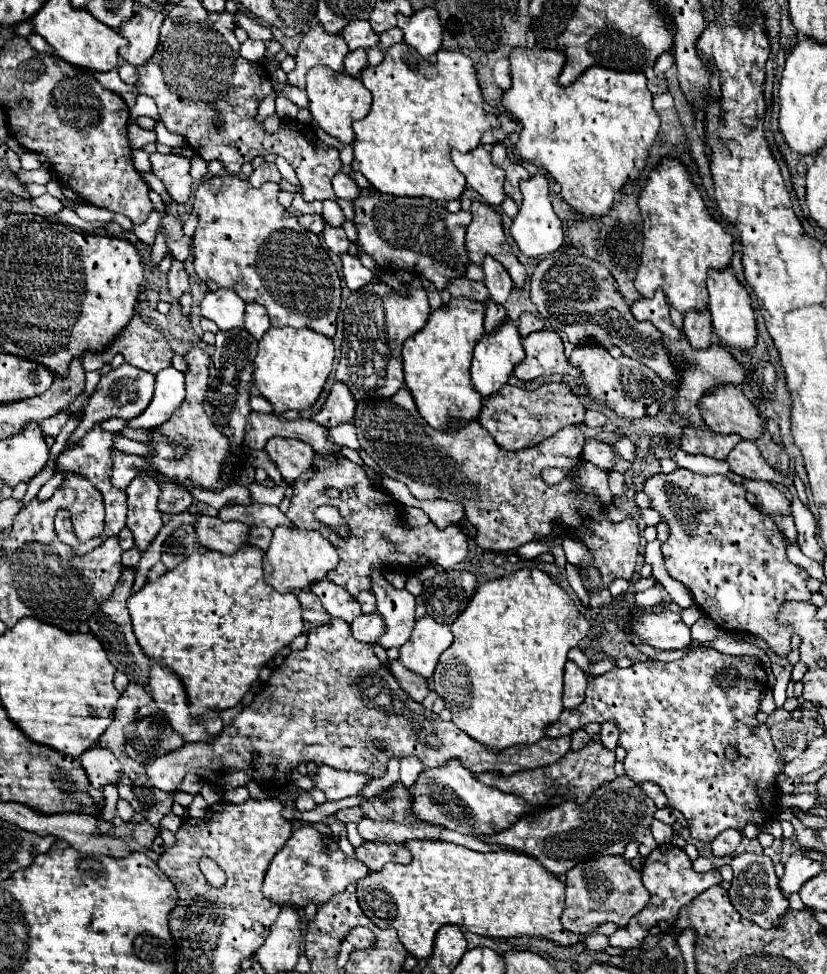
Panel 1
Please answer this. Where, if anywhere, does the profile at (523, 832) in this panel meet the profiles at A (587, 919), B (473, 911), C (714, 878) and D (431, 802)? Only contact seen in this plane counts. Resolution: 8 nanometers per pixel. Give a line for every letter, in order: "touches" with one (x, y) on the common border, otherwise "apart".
A: touches (592, 858)
B: touches (537, 861)
C: touches (651, 852)
D: touches (505, 828)

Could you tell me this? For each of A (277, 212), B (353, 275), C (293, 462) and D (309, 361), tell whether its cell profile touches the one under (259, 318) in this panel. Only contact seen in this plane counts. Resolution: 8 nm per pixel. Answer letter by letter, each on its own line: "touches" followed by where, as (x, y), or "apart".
A: touches (263, 307)
B: apart
C: apart
D: touches (264, 333)

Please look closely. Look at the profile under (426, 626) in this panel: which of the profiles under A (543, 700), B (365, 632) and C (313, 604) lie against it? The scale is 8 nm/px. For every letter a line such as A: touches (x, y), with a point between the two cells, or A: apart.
A: touches (444, 650)
B: apart
C: apart

